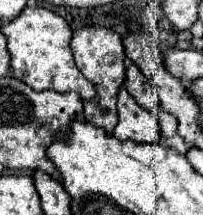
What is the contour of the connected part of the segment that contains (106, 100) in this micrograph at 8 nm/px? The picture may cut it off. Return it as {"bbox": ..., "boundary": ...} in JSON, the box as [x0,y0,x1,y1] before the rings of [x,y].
{"bbox":[73,27,125,133],"boundary":[[[79,27],[73,31],[73,59],[83,77],[95,85],[95,97],[85,103],[85,121],[101,127],[105,133],[113,133],[117,125],[117,93],[125,81],[125,51],[119,33],[107,27]]]}

